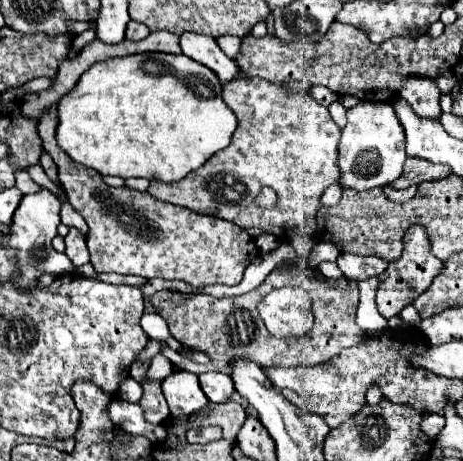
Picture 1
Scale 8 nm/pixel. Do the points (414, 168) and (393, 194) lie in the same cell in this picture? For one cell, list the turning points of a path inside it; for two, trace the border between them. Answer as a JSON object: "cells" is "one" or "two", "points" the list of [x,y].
{"cells":"two","points":[[390,187],[403,190],[407,189],[407,187],[412,187],[413,185],[417,186]]}

